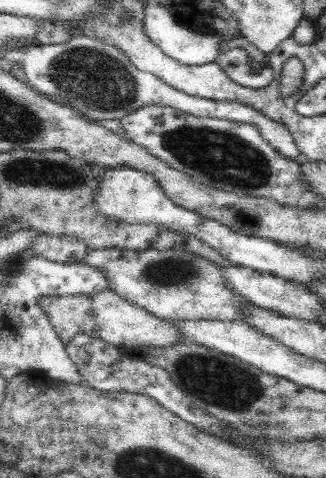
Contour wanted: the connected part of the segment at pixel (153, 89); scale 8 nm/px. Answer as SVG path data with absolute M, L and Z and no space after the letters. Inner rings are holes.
M81 35L59 44L32 46L21 56L21 64L28 85L33 90L43 96L53 94L67 100L75 110L91 121L121 119L141 107L173 107L199 118L211 117L231 120L233 123L252 124L283 157L292 161L299 161L302 158L294 144L292 134L284 125L269 119L251 106L244 106L243 103L185 95L170 84L163 83L163 80L159 80L159 77L152 75L151 72L139 71L139 68L135 68L131 60L127 59L122 49L107 41Z

